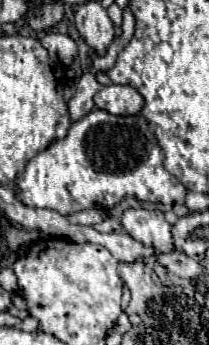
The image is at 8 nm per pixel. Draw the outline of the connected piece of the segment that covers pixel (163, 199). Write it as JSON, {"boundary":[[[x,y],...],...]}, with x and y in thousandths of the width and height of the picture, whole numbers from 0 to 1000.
{"boundary":[[[440,319],[411,342],[354,354],[325,377],[325,394],[249,412],[211,441],[163,452],[115,499],[86,510],[86,580],[144,603],[239,603],[287,620],[344,620],[411,603],[536,603],[593,568],[651,568],[660,580],[766,586],[785,597],[880,591],[890,545],[785,487],[785,446],[708,377],[708,354],[660,336],[536,336],[498,319]]]}

